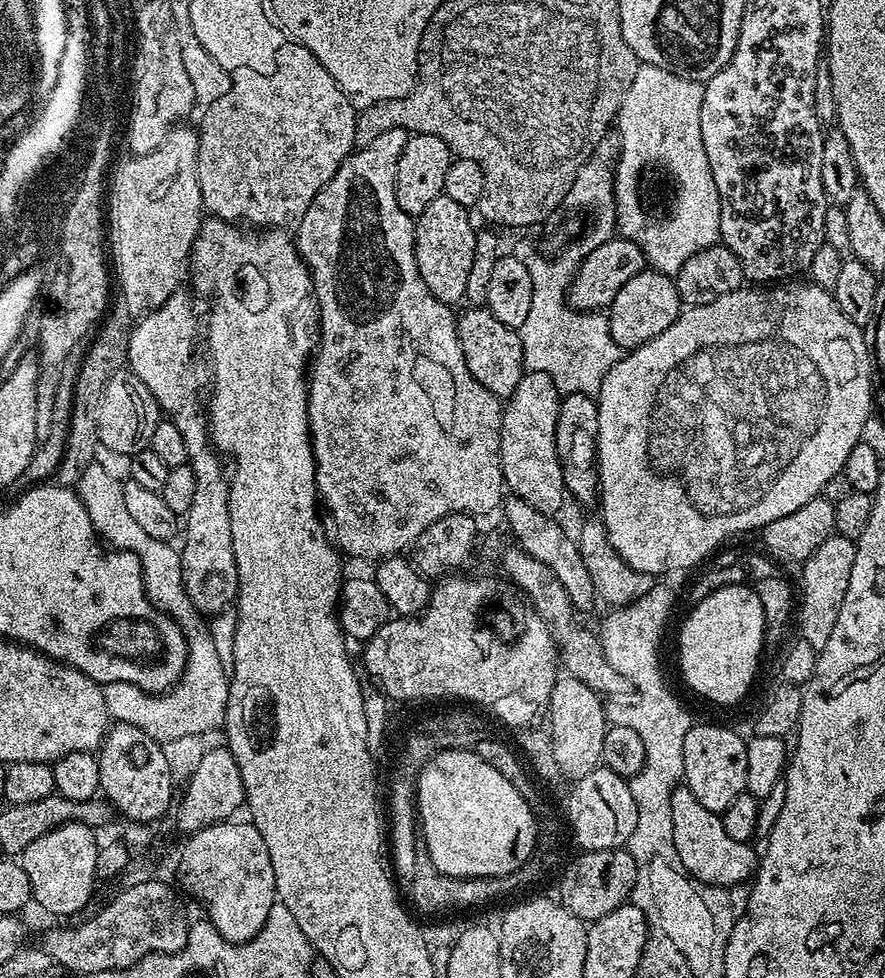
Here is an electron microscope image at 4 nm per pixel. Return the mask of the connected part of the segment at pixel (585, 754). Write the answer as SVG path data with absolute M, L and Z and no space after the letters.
M567 674L557 675L554 690L548 699L546 717L547 731L551 733L553 750L550 759L560 767L562 775L568 782L586 778L595 768L601 767L604 755L602 742L606 738L606 730L610 720L604 717L604 704L600 693L590 690L586 682L578 682L578 678Z

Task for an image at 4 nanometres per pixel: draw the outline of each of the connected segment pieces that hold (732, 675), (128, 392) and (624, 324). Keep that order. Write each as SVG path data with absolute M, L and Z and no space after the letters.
M734 584L714 589L712 593L697 604L692 604L692 613L680 628L680 672L684 680L700 696L713 700L716 704L736 704L748 692L756 667L760 664L760 651L766 648L764 638L764 619L762 602L758 602L755 587Z
M131 370L116 372L106 382L102 390L102 398L98 401L97 438L101 449L109 448L123 458L130 458L142 450L146 450L150 438L154 434L154 426L162 418L160 407L156 404L154 394Z
M645 270L634 274L606 309L610 334L622 350L631 350L658 338L680 316L682 305L676 289L676 281L671 276L663 276L655 270Z

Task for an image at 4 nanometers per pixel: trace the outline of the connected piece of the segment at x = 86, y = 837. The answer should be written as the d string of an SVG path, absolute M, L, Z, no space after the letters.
M77 821L60 824L34 839L18 856L18 862L30 878L32 899L52 916L72 916L88 904L96 879L96 836L91 827Z

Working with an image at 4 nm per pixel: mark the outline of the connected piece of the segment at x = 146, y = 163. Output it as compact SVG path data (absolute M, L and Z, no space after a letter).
M177 126L169 132L168 137L162 142L162 146L158 146L153 152L145 152L143 154L133 155L133 160L128 160L116 173L113 174L112 180L110 176L110 196L112 192L112 208L110 204L110 219L106 224L106 244L110 249L110 264L114 269L114 280L120 283L118 296L126 300L127 309L133 318L139 318L145 312L153 312L155 308L161 308L166 302L166 298L170 298L181 287L180 284L180 267L189 263L192 255L192 244L196 240L196 235L200 233L200 225L206 216L206 209L202 202L202 190L198 182L198 174L196 173L196 155L198 154L198 132L195 127L184 128L185 126Z

